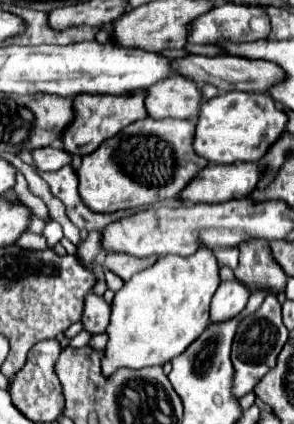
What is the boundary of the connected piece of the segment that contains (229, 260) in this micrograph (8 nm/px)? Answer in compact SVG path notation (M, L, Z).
M225 247L225 249L217 249L217 263L219 267L231 267L235 269L237 267L237 261L239 261L239 249L237 247Z

